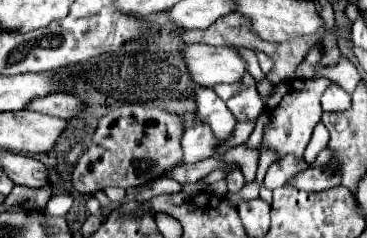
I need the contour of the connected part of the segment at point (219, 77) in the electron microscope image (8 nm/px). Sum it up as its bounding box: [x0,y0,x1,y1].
[183,43,247,87]

